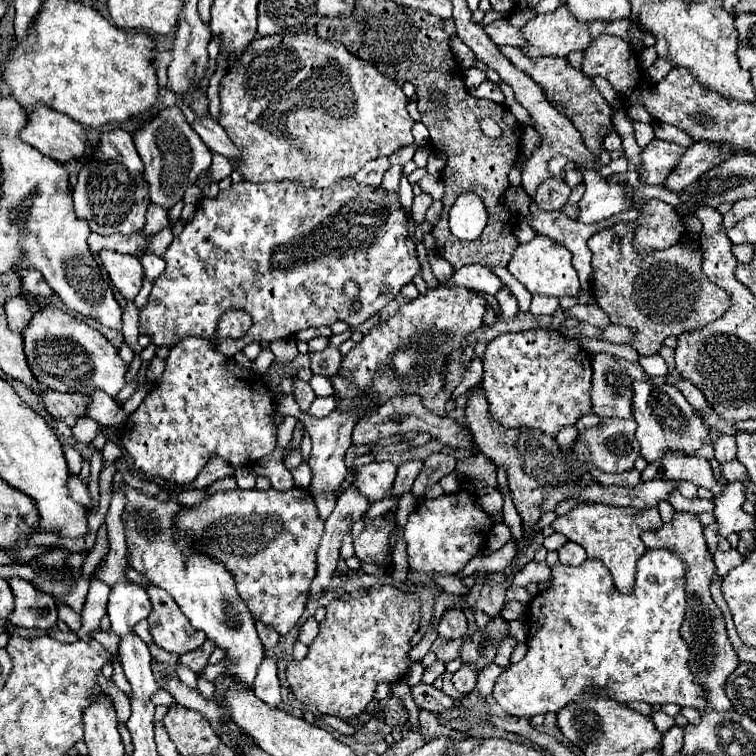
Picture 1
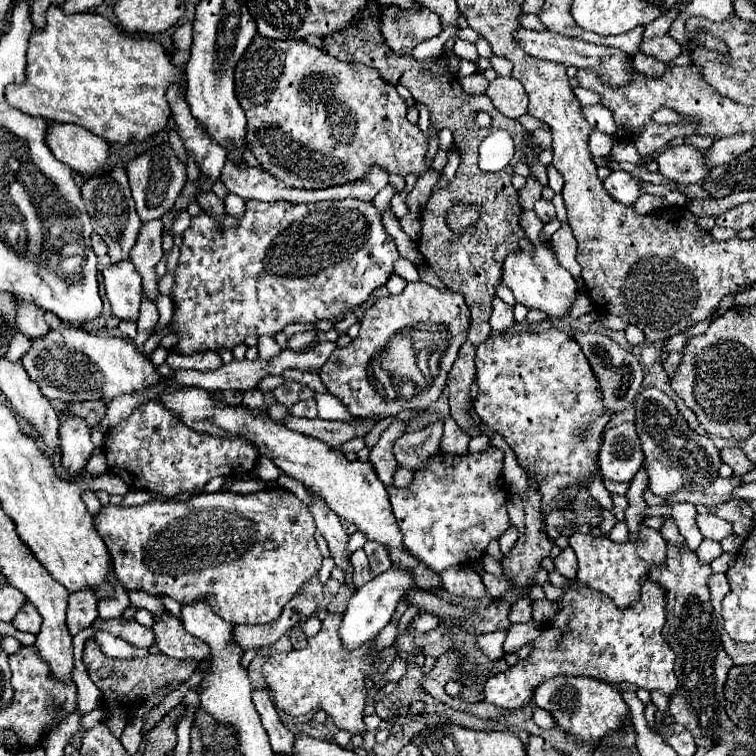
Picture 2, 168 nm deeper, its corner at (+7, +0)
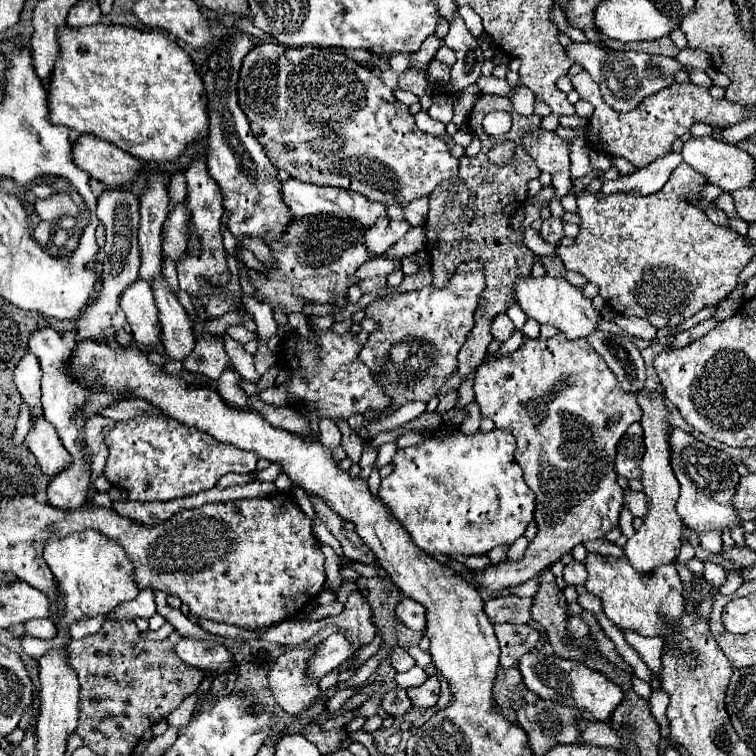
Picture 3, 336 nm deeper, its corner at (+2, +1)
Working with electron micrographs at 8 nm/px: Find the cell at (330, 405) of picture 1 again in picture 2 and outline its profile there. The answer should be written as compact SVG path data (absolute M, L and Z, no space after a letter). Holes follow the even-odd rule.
M301 400L301 402L295 402L289 412L293 416L301 416L301 418L317 418L317 404L315 400Z

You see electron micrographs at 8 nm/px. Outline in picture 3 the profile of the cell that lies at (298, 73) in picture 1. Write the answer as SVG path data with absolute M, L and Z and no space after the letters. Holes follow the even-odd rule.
M258 43L242 61L242 69L240 69L240 81L238 81L238 101L242 111L248 115L250 121L250 129L256 135L256 139L260 141L260 145L264 147L268 159L278 167L284 169L286 173L290 173L292 179L304 181L304 183L314 183L314 185L326 185L326 187L342 187L342 189L350 189L356 193L366 195L372 201L382 201L386 205L406 205L408 201L412 201L414 197L424 197L430 195L434 191L434 187L440 181L456 181L456 173L458 173L458 159L452 159L448 145L434 135L422 133L416 123L414 117L410 115L410 109L400 103L394 97L394 91L390 87L386 87L382 83L382 79L378 75L374 75L370 69L354 63L352 59L348 59L346 55L334 51L334 49L318 49L318 47L288 47L288 45L280 45L280 43Z

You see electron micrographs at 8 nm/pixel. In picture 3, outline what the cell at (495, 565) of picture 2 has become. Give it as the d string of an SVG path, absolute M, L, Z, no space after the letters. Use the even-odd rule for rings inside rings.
M534 577L534 579L526 581L526 583L520 583L520 585L510 587L510 593L520 595L520 597L532 597L536 593L536 587L538 587L538 577Z

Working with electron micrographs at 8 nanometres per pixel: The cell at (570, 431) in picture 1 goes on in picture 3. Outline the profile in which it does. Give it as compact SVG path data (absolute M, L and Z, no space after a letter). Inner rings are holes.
M626 489L624 491L624 507L628 507L634 517L646 515L646 499L644 499L644 493L636 493L636 491Z

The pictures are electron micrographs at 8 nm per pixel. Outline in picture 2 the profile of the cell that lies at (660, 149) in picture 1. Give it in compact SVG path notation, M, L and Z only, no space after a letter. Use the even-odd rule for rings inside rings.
M681 144L659 154L659 172L679 184L705 182L709 170L711 166L705 162L705 152L691 144Z

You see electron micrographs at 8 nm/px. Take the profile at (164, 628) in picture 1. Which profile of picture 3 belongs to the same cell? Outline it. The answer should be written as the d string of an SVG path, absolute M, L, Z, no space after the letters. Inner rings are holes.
M180 637L174 651L186 665L198 669L210 669L210 671L234 669L232 655L216 641L192 641L190 637Z

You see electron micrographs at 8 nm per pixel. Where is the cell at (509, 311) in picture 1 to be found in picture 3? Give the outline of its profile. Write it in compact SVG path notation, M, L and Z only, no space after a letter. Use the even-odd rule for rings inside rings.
M498 315L492 323L492 335L498 341L506 341L514 333L514 323L508 315Z

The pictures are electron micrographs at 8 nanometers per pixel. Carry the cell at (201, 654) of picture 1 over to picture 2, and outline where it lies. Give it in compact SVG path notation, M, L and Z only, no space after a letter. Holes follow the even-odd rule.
M89 638L85 642L85 650L83 650L83 664L87 668L87 674L89 678L93 680L93 684L101 690L101 708L107 712L105 720L105 726L115 734L115 738L121 738L125 726L131 722L129 718L133 714L127 714L127 708L133 712L137 710L145 698L157 694L157 690L173 684L173 682L185 682L191 678L191 674L195 672L197 664L191 662L191 660L173 660L165 654L149 654L145 658L109 658L101 652L99 644Z

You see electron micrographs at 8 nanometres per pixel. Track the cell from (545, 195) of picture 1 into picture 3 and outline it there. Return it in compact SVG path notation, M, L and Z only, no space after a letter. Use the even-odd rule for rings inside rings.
M550 215L548 219L542 221L542 229L540 229L540 235L550 241L550 243L560 243L560 239L564 237L564 231L562 231L562 219L560 217L554 217Z

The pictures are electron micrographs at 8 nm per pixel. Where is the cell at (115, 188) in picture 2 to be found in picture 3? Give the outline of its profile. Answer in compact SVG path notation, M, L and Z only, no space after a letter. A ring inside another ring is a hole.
M106 189L98 197L98 219L106 229L106 245L104 245L104 261L102 261L102 287L100 293L90 301L90 307L76 321L76 341L92 339L104 341L104 333L114 333L112 317L118 311L118 301L122 291L138 279L138 221L140 221L140 203L134 193L128 189Z

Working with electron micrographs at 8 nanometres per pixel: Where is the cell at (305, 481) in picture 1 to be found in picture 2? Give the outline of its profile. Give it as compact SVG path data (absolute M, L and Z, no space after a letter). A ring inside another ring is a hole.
M261 456L261 458L257 460L255 472L257 472L257 476L259 476L261 480L277 480L277 478L281 476L281 470L279 470L269 458L265 458L265 456Z

